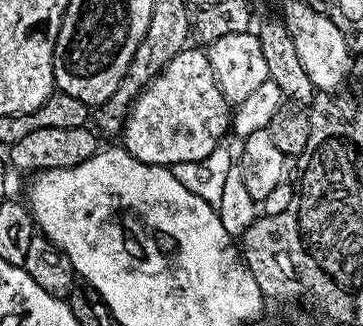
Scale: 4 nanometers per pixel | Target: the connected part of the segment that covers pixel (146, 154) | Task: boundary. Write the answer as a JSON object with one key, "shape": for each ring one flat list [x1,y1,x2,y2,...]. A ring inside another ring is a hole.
{"shape":[[186,49,181,51,147,84,145,90,129,109,123,124,123,146,146,165,159,165,172,169,177,163,190,163,207,157,222,142,231,127,231,104,215,81,206,52]]}

